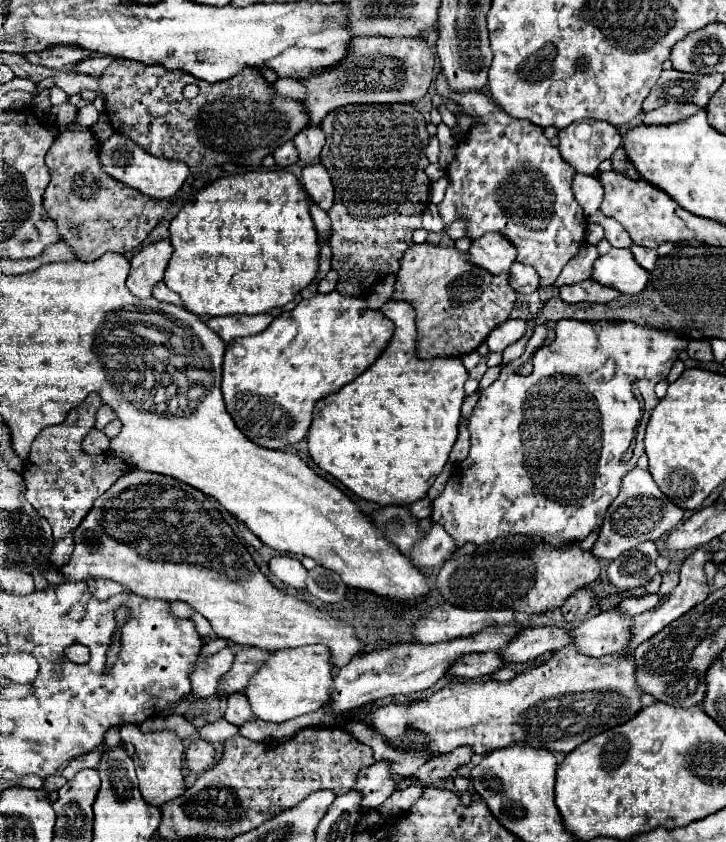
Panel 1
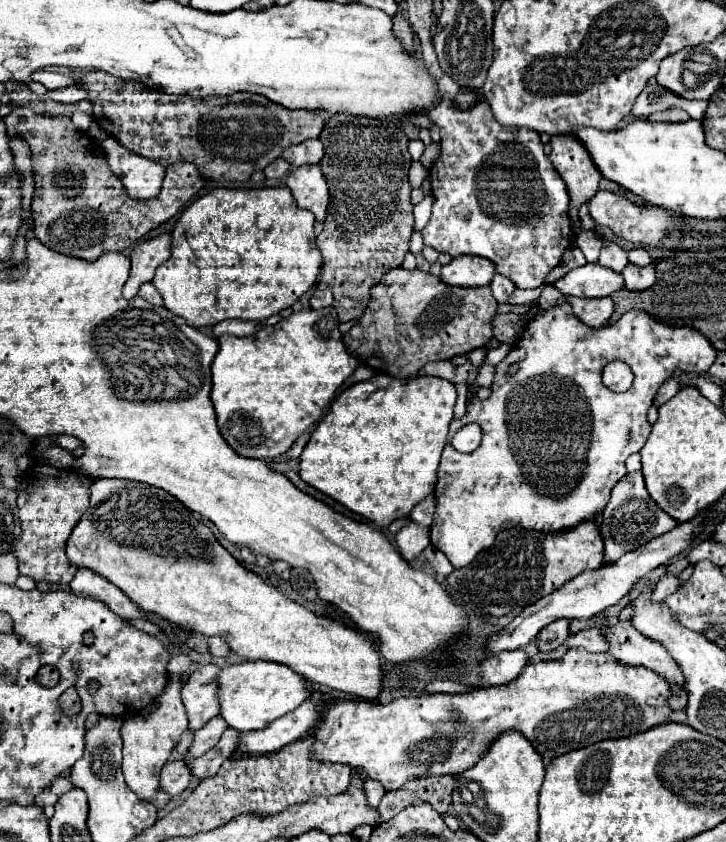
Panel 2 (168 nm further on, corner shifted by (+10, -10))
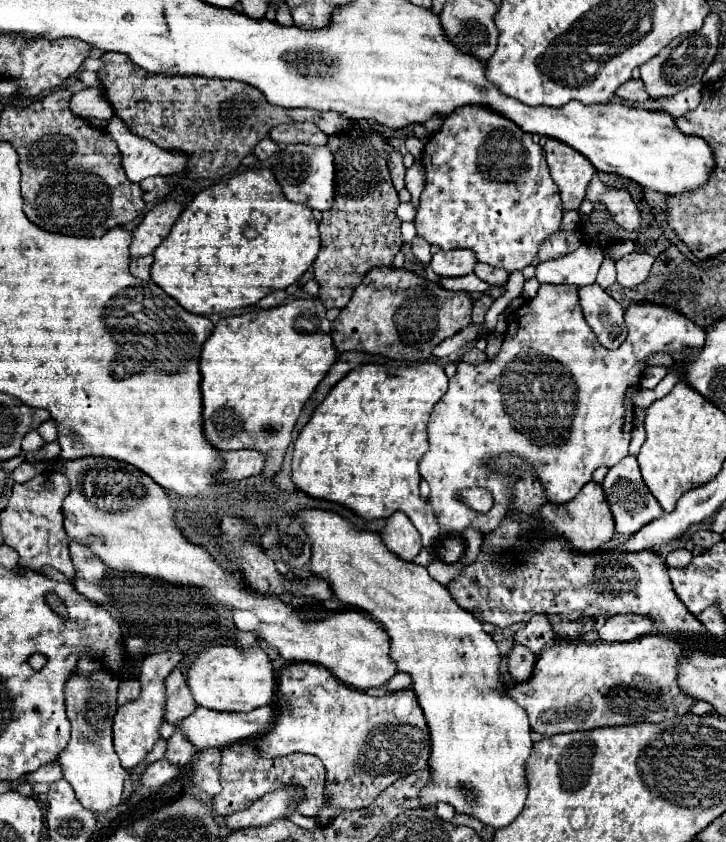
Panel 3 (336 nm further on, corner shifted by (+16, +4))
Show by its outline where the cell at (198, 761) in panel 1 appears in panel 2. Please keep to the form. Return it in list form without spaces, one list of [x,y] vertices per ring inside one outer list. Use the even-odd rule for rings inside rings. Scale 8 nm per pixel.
[[[182,760],[168,762],[160,772],[160,788],[170,796],[182,794],[190,786],[190,780],[192,780],[190,770]]]

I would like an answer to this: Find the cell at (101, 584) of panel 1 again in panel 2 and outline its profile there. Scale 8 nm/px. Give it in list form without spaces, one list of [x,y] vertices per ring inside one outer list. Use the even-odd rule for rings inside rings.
[[[80,568],[74,576],[74,580],[70,582],[70,588],[78,596],[86,596],[86,598],[104,602],[120,618],[126,618],[126,620],[144,618],[144,612],[138,606],[134,606],[134,602],[130,602],[130,598],[126,598],[126,594],[122,594],[122,590],[118,590],[114,584],[110,584],[110,580],[100,578],[92,570]]]

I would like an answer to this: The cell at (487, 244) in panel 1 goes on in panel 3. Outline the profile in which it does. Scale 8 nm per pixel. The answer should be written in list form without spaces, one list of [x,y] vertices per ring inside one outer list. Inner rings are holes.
[[[440,250],[432,256],[432,270],[438,276],[464,276],[470,274],[476,266],[476,254],[472,250]]]

